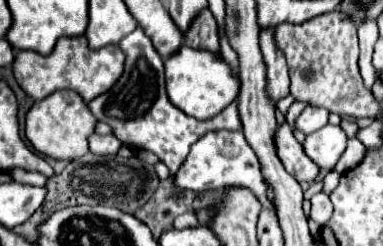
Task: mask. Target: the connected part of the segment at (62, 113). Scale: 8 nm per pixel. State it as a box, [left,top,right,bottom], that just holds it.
[25,90,97,160]

